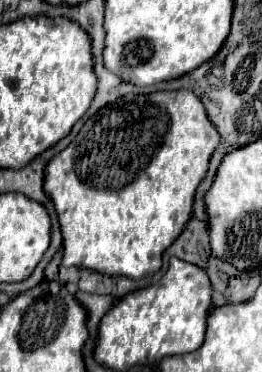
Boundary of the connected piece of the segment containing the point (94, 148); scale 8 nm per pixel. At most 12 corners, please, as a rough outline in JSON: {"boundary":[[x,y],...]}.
{"boundary":[[191,90],[123,96],[45,166],[63,266],[141,278],[219,132]]}

